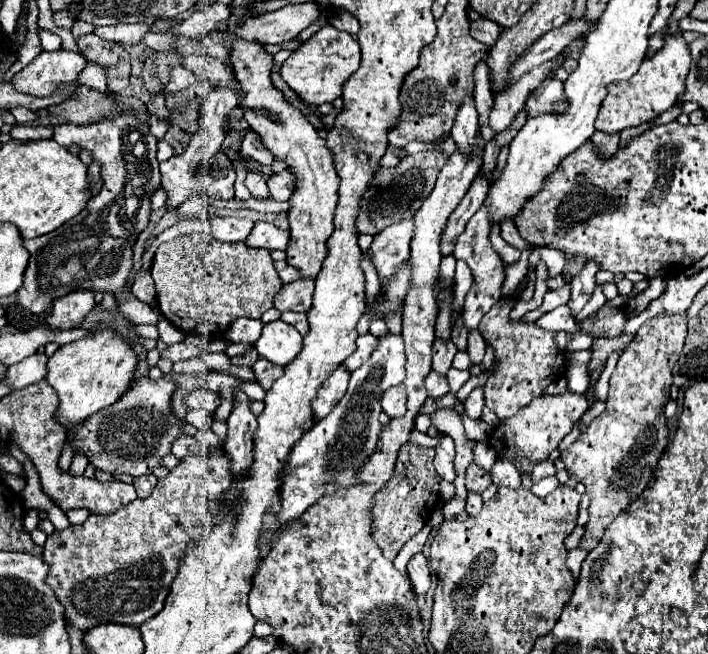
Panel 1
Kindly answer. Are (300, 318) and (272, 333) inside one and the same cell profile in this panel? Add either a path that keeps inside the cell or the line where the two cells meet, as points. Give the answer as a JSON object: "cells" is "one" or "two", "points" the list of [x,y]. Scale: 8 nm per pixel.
{"cells":"two","points":[[280,319],[288,323],[288,325],[292,325],[292,327],[295,327],[298,330],[298,333],[300,333],[300,335],[302,335],[303,338]]}

